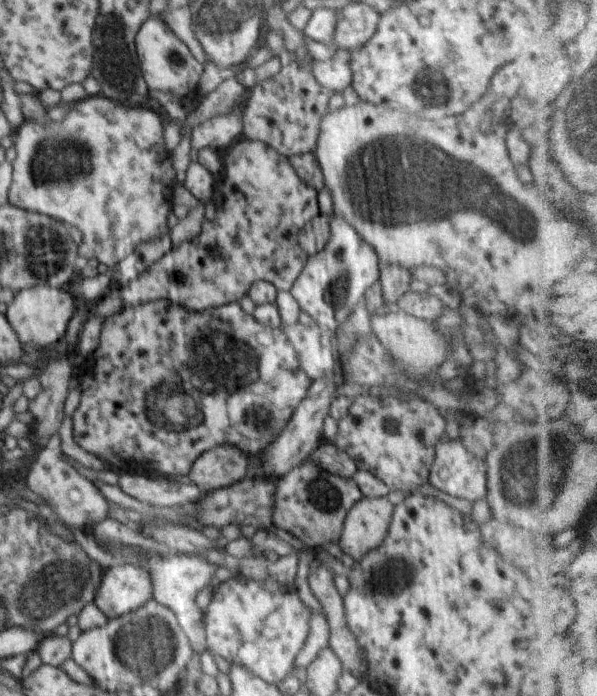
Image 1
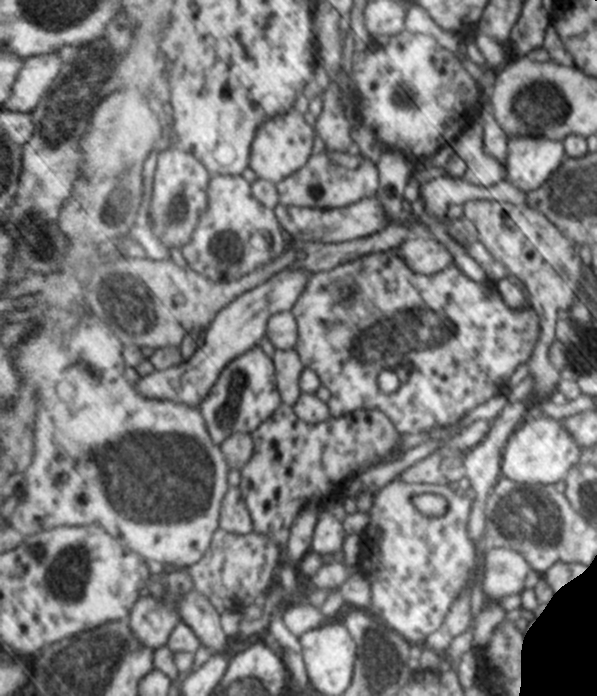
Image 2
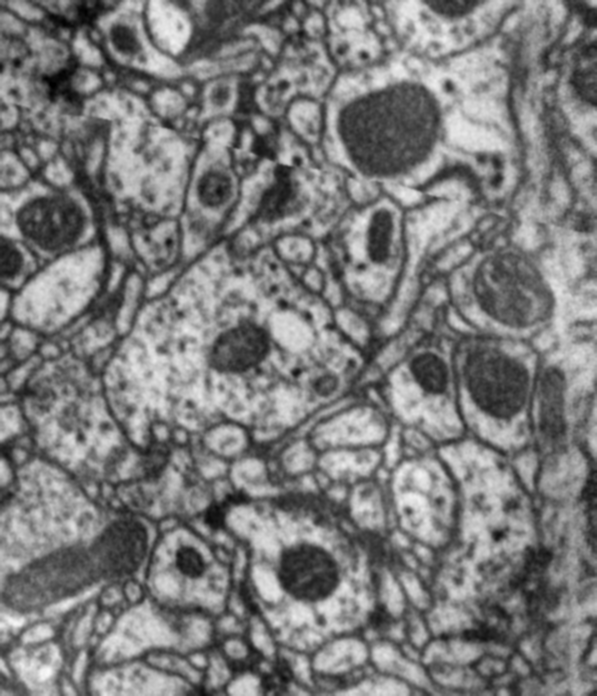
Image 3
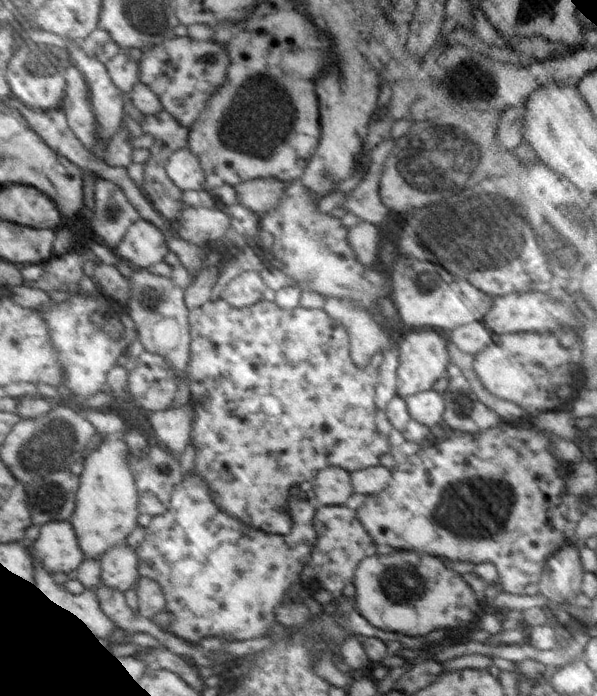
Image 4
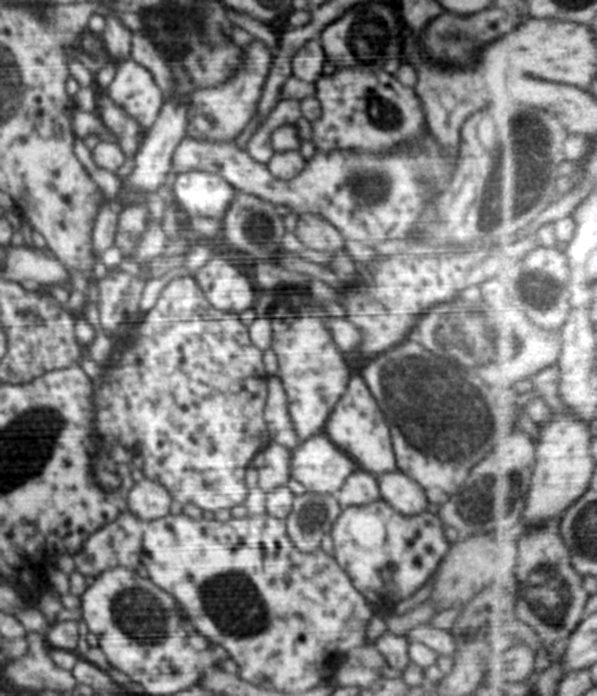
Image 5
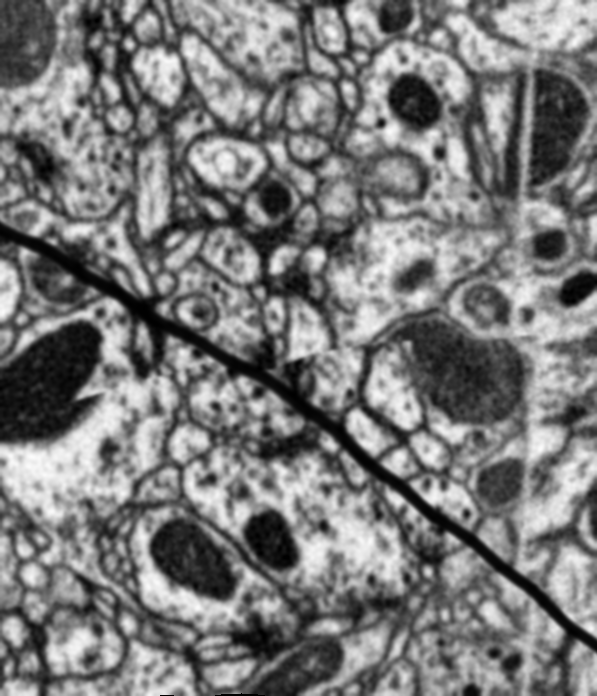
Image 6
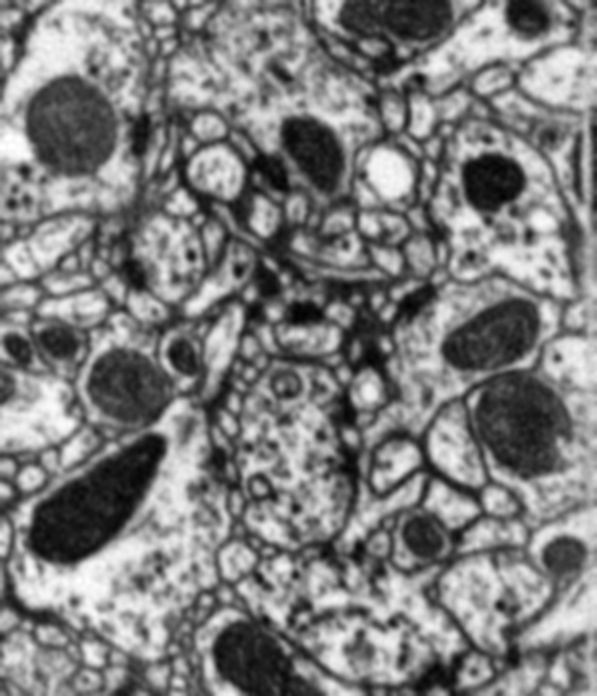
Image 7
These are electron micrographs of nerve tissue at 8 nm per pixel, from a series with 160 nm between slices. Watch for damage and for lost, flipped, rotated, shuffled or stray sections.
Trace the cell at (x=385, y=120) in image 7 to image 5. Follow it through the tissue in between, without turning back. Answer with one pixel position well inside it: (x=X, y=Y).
(x=308, y=64)

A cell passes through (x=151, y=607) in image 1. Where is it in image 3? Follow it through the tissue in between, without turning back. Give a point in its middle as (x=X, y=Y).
(x=146, y=627)

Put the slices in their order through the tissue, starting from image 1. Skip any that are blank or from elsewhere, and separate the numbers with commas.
1, 2, 3, 4, 5, 6, 7

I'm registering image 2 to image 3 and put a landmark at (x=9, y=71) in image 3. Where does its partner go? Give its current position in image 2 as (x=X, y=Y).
(x=497, y=655)

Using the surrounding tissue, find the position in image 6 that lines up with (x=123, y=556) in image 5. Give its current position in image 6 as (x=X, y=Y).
(x=163, y=489)

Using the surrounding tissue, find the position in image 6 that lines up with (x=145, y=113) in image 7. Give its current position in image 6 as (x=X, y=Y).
(x=87, y=26)

